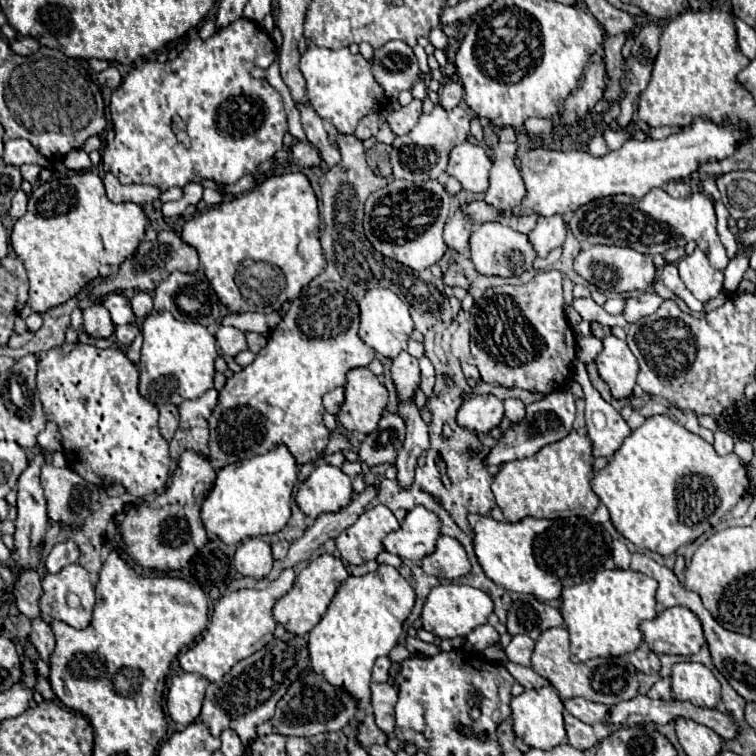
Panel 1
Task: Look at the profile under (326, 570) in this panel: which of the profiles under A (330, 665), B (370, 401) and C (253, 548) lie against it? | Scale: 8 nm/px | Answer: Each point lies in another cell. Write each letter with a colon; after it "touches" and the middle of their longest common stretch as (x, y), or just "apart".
A: touches (327, 606)
B: apart
C: apart

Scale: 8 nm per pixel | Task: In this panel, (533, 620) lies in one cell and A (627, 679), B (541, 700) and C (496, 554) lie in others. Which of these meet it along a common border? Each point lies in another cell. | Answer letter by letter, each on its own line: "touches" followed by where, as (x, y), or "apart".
A: touches (547, 629)
B: apart
C: touches (529, 593)

